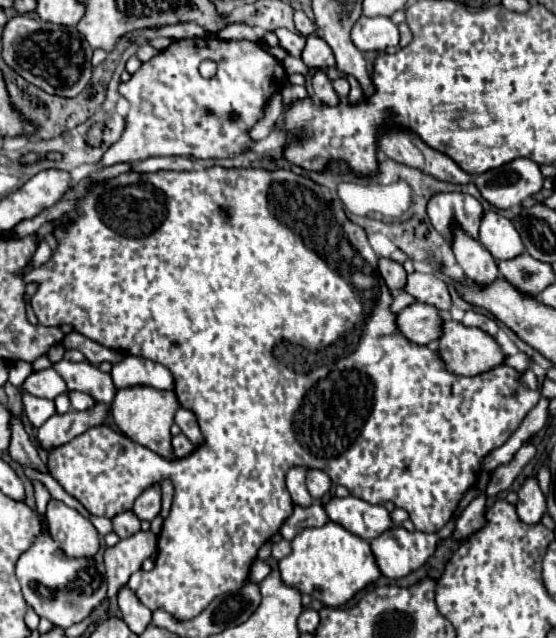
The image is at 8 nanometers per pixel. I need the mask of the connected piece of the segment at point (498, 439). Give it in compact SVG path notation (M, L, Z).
M212 166L212 168L206 168L206 170L192 170L192 172L170 172L170 170L146 172L146 174L126 172L126 174L120 174L120 176L114 176L114 178L108 178L108 180L90 184L88 192L76 200L76 206L74 206L72 214L62 214L58 220L52 220L50 226L52 226L52 236L54 236L54 242L56 242L50 260L48 260L46 264L38 266L36 270L30 270L30 272L24 276L24 282L28 282L28 284L34 282L34 284L38 284L36 294L32 296L32 302L30 302L36 318L38 318L38 322L40 322L42 326L68 324L68 326L72 326L76 332L84 334L86 338L90 338L90 340L94 340L94 342L98 342L98 344L102 344L102 346L106 346L106 348L118 350L118 352L122 352L122 354L144 356L144 358L150 358L150 360L160 362L162 366L166 366L166 368L172 372L172 376L174 376L174 392L176 392L176 398L178 398L180 406L196 414L198 426L200 426L200 430L202 430L202 434L204 434L204 438L206 438L204 444L200 444L190 456L186 456L186 458L182 458L182 460L172 460L172 462L170 462L170 460L158 456L156 452L152 452L150 448L144 448L144 446L132 442L128 436L114 432L110 426L94 426L94 428L86 430L84 434L76 436L74 440L70 440L68 444L62 444L62 446L58 446L58 448L54 448L54 450L48 452L48 470L50 470L50 474L62 484L62 488L64 488L70 496L74 496L78 502L82 502L84 508L86 508L90 514L96 514L96 516L112 518L114 514L118 514L118 512L122 512L122 510L128 510L128 500L132 500L134 490L144 490L144 488L148 488L150 484L160 482L160 480L166 478L166 476L172 480L172 484L174 484L174 500L172 500L170 514L166 516L164 526L162 526L162 532L160 532L160 536L158 536L158 560L154 562L154 568L152 568L150 572L146 572L146 570L134 572L134 574L130 576L130 580L128 580L126 586L128 586L128 588L138 596L138 600L140 600L144 606L148 606L150 610L162 608L162 610L174 614L178 620L194 618L194 616L198 616L216 596L220 596L220 594L224 594L224 592L234 592L234 590L240 590L240 588L242 588L242 584L244 584L246 578L248 578L248 572L250 572L250 566L252 566L252 562L254 562L254 558L256 558L258 548L280 530L282 522L290 516L290 510L292 510L292 506L294 506L292 500L290 500L290 494L288 494L288 490L286 490L286 484L284 484L284 474L286 474L286 470L288 470L290 466L300 464L300 466L306 466L306 468L324 470L324 472L332 478L334 484L346 486L352 496L356 496L356 498L360 498L360 500L366 500L366 502L370 502L370 504L384 504L384 502L390 500L390 502L394 502L398 508L404 508L406 512L410 512L410 518L412 518L412 522L414 522L414 526L416 526L418 530L422 530L422 532L434 532L434 530L440 530L440 528L446 524L446 518L450 518L450 514L456 510L456 506L458 506L458 502L462 500L462 496L466 494L466 490L476 484L482 458L484 458L488 452L500 448L500 446L514 434L514 430L520 426L520 422L524 420L524 416L526 416L526 414L538 404L538 400L540 400L538 390L528 390L528 388L524 388L522 382L520 382L520 372L516 372L514 368L510 368L510 366L506 366L506 364L500 364L500 366L496 366L496 368L492 368L492 370L488 370L488 372L484 372L484 374L478 374L478 376L474 376L474 378L456 376L456 374L450 374L448 370L444 370L442 360L438 358L438 354L436 354L432 348L428 348L428 346L416 346L416 344L408 342L406 338L402 338L402 334L398 332L396 322L394 322L396 316L390 312L392 294L390 294L390 290L386 288L384 282L382 282L382 288L380 288L380 274L378 274L378 266L376 266L378 256L374 254L372 246L368 244L368 238L366 238L364 228L360 228L358 224L354 224L354 222L344 214L344 208L342 208L342 206L338 206L336 202L330 202L330 200L326 198L326 190L324 190L320 184L316 184L314 180L310 180L310 178L306 178L306 176L294 174L294 172L290 172L290 170Z

